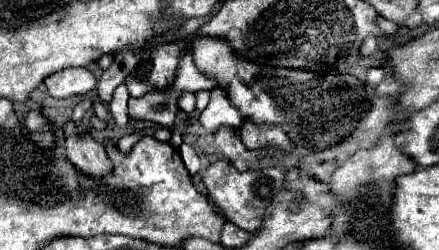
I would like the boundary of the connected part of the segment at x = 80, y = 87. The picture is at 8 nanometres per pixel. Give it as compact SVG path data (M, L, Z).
M63 69L57 71L53 75L49 75L45 81L47 91L51 97L55 99L65 99L65 97L73 97L73 95L87 95L95 89L97 79L93 77L93 73L89 69Z

